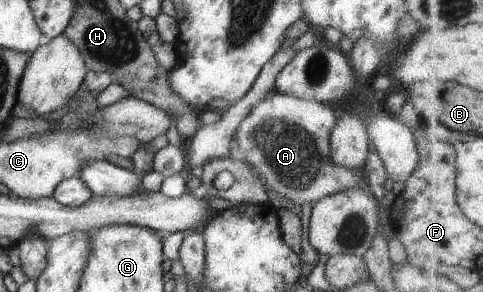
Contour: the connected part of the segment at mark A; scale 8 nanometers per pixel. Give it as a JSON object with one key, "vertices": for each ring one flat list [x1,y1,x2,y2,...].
{"vertices":[[273,91,264,100,261,100,241,120,233,138,234,146,239,146,245,153,245,159,271,186,271,189,293,202,313,204,332,193,344,192,347,189,368,190,366,175,356,170,336,167,329,158,329,140,332,129,335,127,335,114,325,104,299,99,290,95]]}

